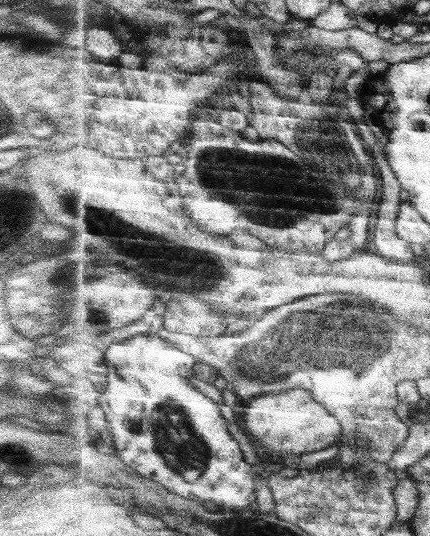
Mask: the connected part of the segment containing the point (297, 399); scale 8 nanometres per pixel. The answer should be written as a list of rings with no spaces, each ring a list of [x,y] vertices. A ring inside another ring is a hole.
[[[287,390],[278,394],[263,394],[254,397],[247,403],[239,407],[242,412],[246,410],[244,416],[247,433],[260,443],[261,447],[268,449],[274,457],[284,456],[284,454],[302,455],[305,453],[318,452],[335,446],[342,436],[342,423],[332,414],[328,414],[325,406],[316,402],[306,390]]]

